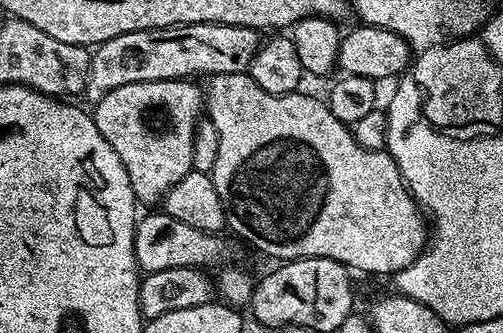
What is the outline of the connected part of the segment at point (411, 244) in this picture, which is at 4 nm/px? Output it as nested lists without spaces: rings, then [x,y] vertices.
[[[248,73],[212,75],[206,82],[209,83],[204,83],[203,86],[203,104],[207,109],[208,121],[213,122],[215,132],[219,132],[219,156],[215,156],[215,168],[211,177],[215,184],[215,192],[219,192],[219,200],[223,200],[225,221],[230,231],[233,229],[239,237],[246,238],[255,249],[277,258],[273,260],[330,258],[349,267],[350,271],[362,270],[365,274],[395,275],[422,254],[427,245],[427,222],[421,207],[406,188],[395,160],[386,149],[368,150],[359,145],[353,138],[352,129],[346,123],[335,120],[328,101],[321,99],[320,102],[309,94],[301,94],[302,92],[291,94],[263,92],[263,88],[259,88],[259,84],[255,84],[255,80],[249,77]]]

